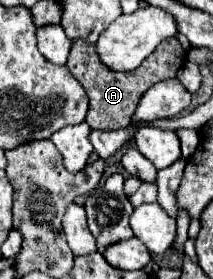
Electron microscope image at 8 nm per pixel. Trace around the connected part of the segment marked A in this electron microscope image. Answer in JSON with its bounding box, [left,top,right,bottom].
[67,38,185,130]

